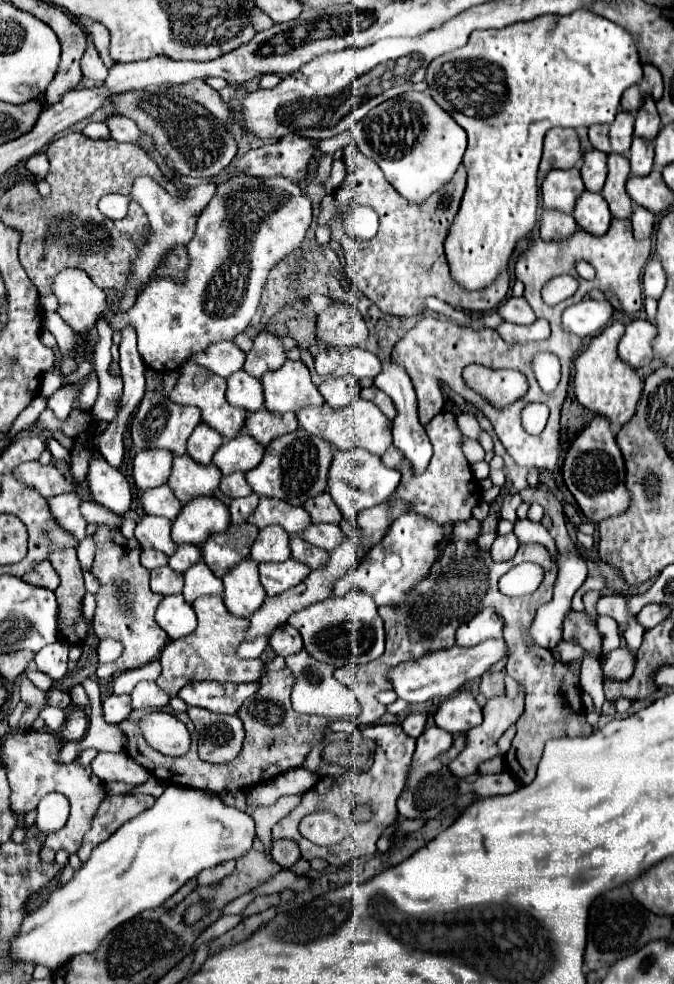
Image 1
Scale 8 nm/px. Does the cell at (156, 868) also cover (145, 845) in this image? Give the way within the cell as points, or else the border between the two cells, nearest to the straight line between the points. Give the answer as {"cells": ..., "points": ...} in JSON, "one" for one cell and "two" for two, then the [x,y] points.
{"cells":"one","points":[[156,857]]}

